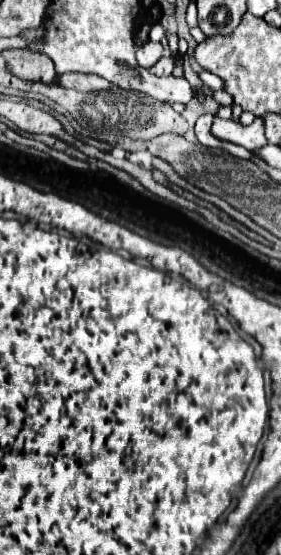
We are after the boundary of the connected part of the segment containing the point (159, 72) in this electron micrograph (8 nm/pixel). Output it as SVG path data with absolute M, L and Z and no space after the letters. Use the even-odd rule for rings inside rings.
M161 58L161 60L151 68L151 72L153 72L155 76L169 76L169 74L173 72L173 60L171 60L171 58Z

